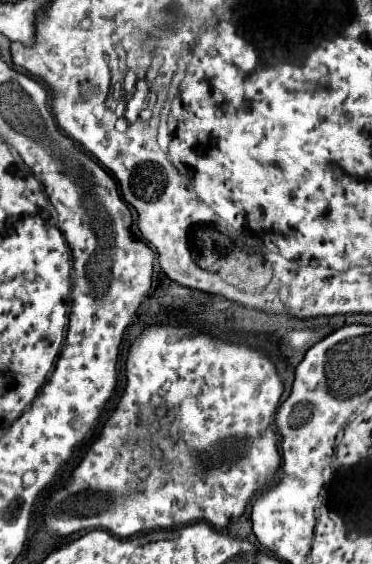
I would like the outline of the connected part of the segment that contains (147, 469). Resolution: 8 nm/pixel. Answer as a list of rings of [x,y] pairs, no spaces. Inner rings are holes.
[[[150,326],[132,344],[128,360],[126,360],[128,384],[126,384],[124,396],[120,398],[117,407],[103,424],[100,438],[96,438],[91,443],[84,458],[78,464],[78,468],[72,472],[70,482],[64,488],[56,490],[46,504],[44,522],[46,522],[46,528],[50,532],[58,532],[60,536],[68,536],[68,534],[74,534],[74,532],[86,530],[86,528],[88,530],[101,528],[112,532],[114,536],[130,538],[130,536],[144,532],[144,530],[172,528],[178,524],[192,524],[196,520],[206,520],[208,524],[224,528],[232,520],[240,518],[248,500],[252,500],[258,494],[258,490],[264,488],[274,478],[274,474],[281,464],[274,418],[276,418],[276,410],[280,406],[280,396],[284,390],[276,368],[272,366],[272,362],[264,354],[248,348],[247,345],[223,341],[210,334],[196,334],[196,336],[192,336],[192,334],[196,334],[192,328],[182,328],[182,326],[174,326],[174,328],[172,326]]]

